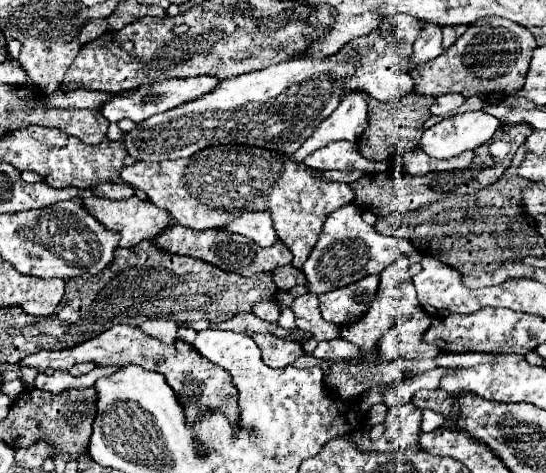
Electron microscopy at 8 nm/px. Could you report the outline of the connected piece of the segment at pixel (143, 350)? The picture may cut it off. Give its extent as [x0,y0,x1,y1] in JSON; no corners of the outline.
[17,326,239,430]

